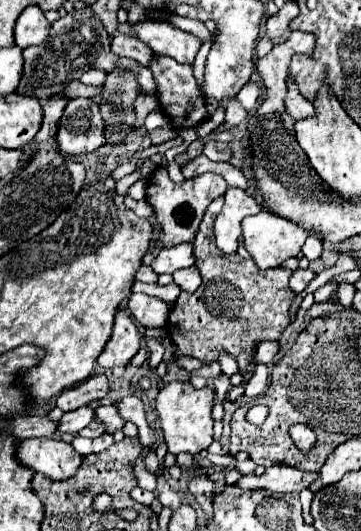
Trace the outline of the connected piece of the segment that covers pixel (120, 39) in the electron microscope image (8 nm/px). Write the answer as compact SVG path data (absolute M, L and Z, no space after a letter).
M123 33L113 35L111 53L115 53L117 57L133 59L141 65L149 65L149 59L153 57L153 51L149 51L149 47L145 47L145 43L139 43L139 39L133 39L133 37L123 35Z

